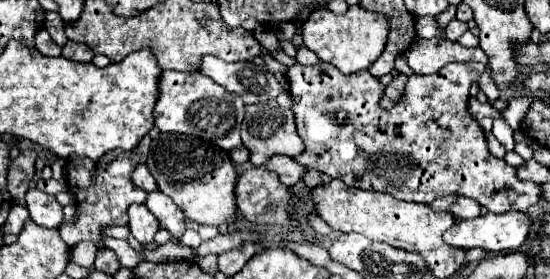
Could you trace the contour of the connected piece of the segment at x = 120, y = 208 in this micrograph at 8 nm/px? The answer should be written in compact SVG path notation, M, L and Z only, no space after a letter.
M72 156L72 160L66 160L66 184L72 188L76 202L78 202L78 220L74 226L62 226L60 234L62 240L72 248L82 240L102 240L100 228L110 226L110 224L128 224L128 206L132 202L144 204L146 202L146 192L138 186L128 176L114 176L110 174L108 168L108 156L100 160L84 160L82 156Z

